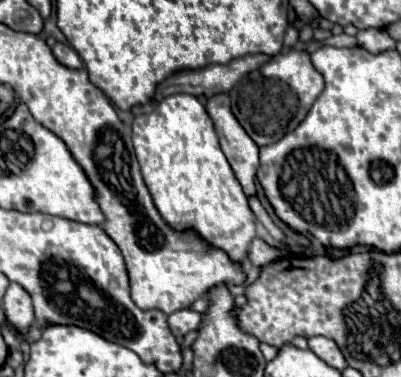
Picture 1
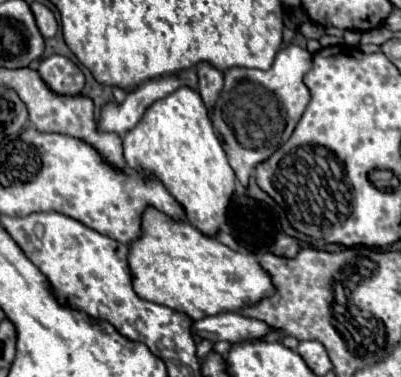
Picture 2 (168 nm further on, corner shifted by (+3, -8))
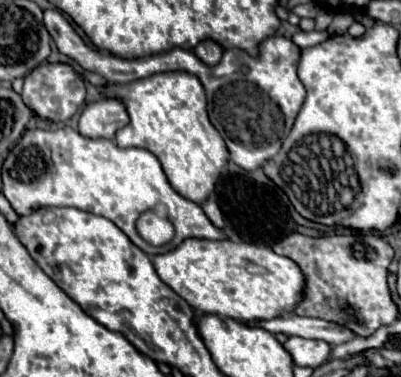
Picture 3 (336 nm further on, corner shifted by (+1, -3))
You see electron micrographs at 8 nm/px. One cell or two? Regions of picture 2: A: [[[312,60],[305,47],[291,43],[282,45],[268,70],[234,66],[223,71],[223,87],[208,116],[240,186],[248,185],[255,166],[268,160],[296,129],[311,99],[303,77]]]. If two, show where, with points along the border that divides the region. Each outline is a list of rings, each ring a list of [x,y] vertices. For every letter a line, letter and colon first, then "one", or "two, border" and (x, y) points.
A: one

